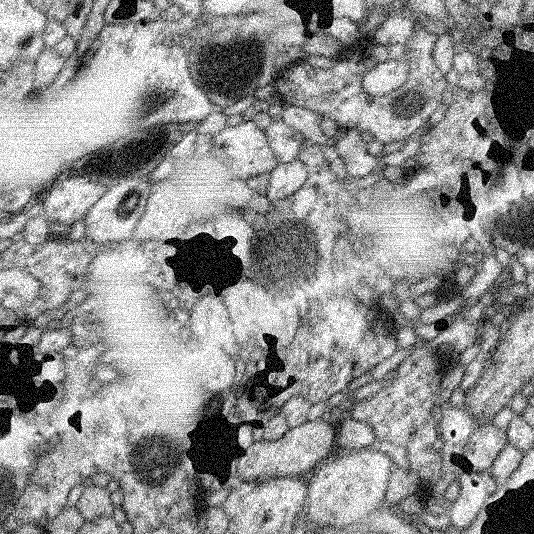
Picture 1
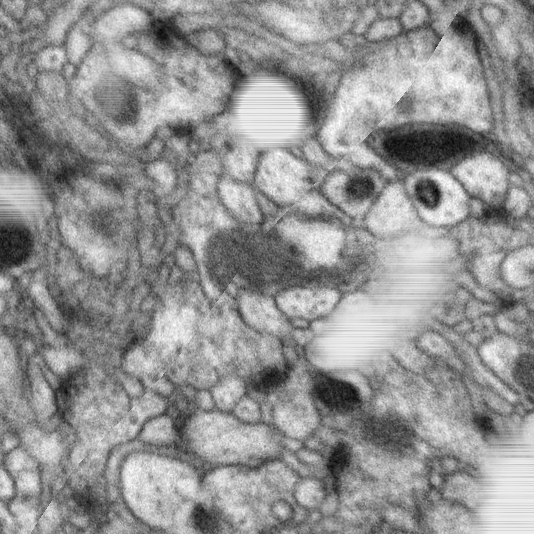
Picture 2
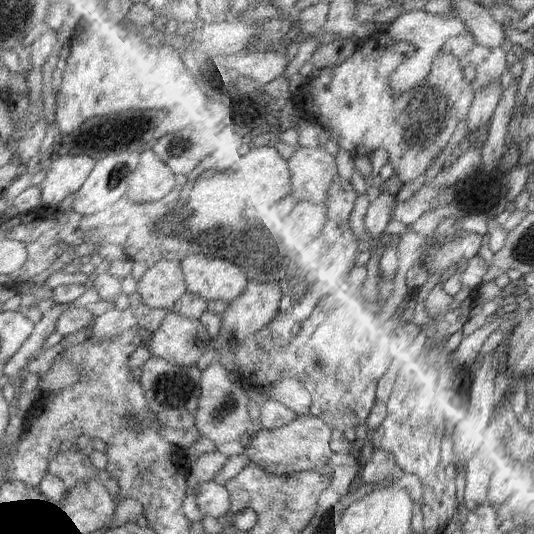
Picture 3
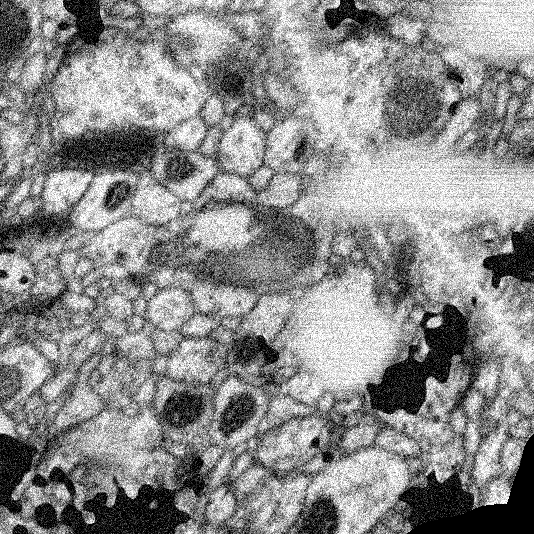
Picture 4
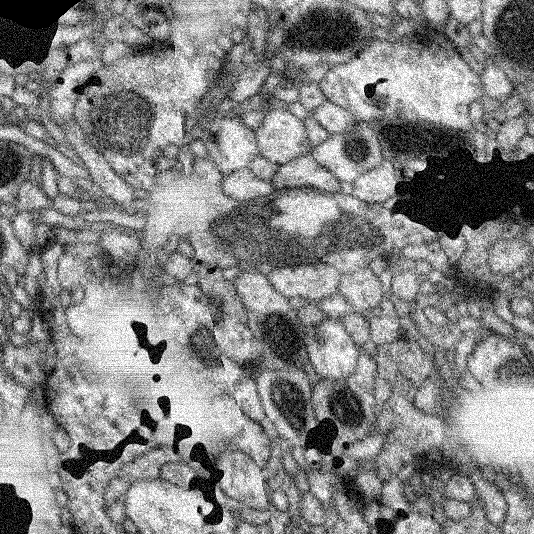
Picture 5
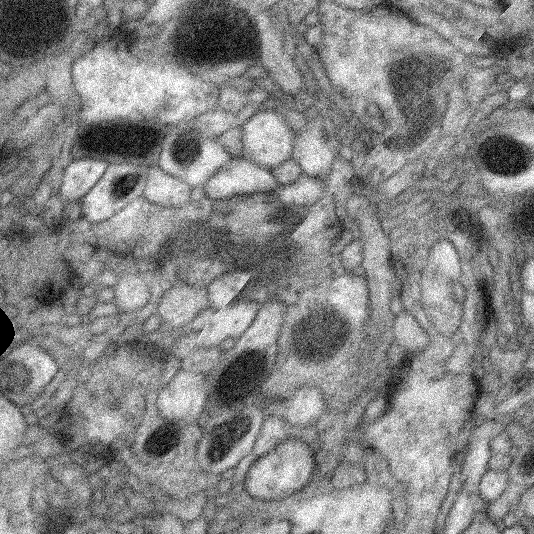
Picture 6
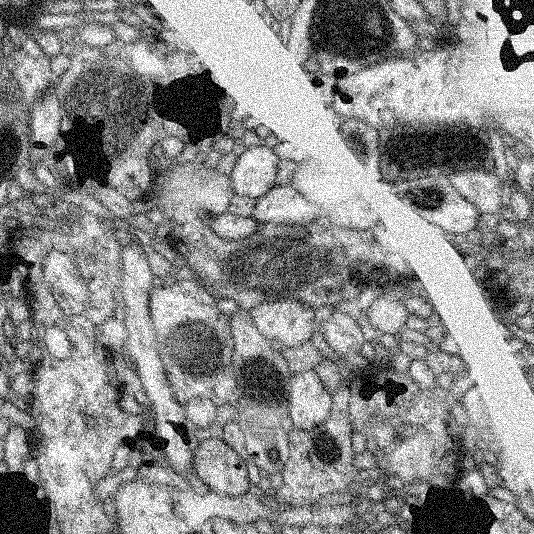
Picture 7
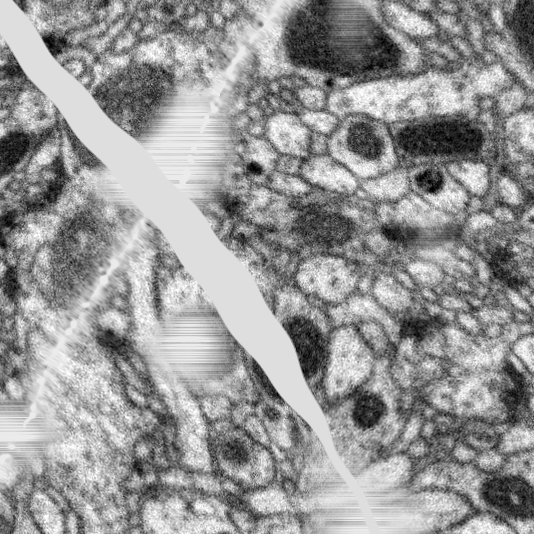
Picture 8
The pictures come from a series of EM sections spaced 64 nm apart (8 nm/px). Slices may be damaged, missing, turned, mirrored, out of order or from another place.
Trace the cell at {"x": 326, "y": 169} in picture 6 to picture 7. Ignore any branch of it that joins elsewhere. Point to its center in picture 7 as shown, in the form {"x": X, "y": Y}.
{"x": 213, "y": 195}

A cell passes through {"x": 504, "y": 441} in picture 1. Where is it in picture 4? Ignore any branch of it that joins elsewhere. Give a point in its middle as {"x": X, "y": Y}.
{"x": 486, "y": 466}

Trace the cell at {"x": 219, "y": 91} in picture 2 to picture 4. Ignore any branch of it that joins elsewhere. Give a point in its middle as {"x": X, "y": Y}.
{"x": 371, "y": 83}

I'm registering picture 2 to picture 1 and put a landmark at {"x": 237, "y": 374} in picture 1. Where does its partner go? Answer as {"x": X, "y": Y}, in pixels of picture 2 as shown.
{"x": 303, "y": 353}

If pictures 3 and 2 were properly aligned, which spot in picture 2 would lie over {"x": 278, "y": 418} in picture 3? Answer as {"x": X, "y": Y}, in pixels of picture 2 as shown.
{"x": 245, "y": 412}

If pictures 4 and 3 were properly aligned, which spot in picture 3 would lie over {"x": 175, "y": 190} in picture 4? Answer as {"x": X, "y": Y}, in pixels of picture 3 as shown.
{"x": 173, "y": 163}

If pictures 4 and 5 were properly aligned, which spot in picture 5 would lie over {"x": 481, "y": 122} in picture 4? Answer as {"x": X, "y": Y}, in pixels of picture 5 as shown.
{"x": 55, "y": 132}

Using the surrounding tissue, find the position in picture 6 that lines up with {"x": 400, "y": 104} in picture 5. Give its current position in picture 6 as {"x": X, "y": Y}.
{"x": 144, "y": 106}

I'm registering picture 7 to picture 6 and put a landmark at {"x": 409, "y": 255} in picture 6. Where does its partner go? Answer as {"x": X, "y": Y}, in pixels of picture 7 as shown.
{"x": 99, "y": 264}

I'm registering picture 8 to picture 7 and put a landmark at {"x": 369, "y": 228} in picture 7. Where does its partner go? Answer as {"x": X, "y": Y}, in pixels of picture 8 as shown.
{"x": 400, "y": 199}

